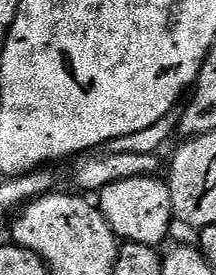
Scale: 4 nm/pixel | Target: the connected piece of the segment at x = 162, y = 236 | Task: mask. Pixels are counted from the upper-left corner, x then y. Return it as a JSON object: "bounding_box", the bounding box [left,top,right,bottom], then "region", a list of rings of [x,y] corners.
{"bounding_box":[98,176,174,247],"region":[[[159,176],[122,179],[122,183],[110,183],[110,187],[101,189],[98,194],[98,208],[105,223],[121,242],[133,241],[160,247],[168,237],[168,228],[174,225],[168,183]]]}

